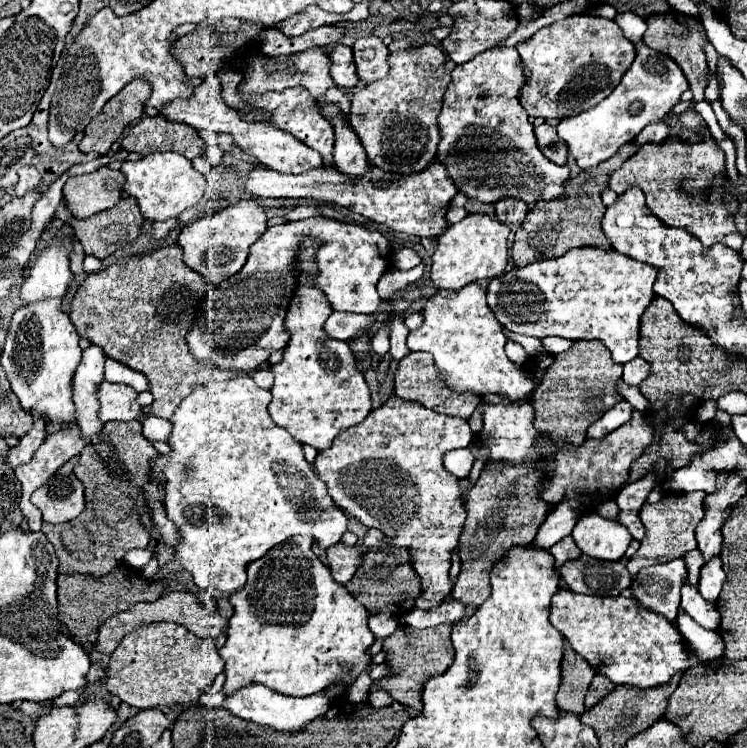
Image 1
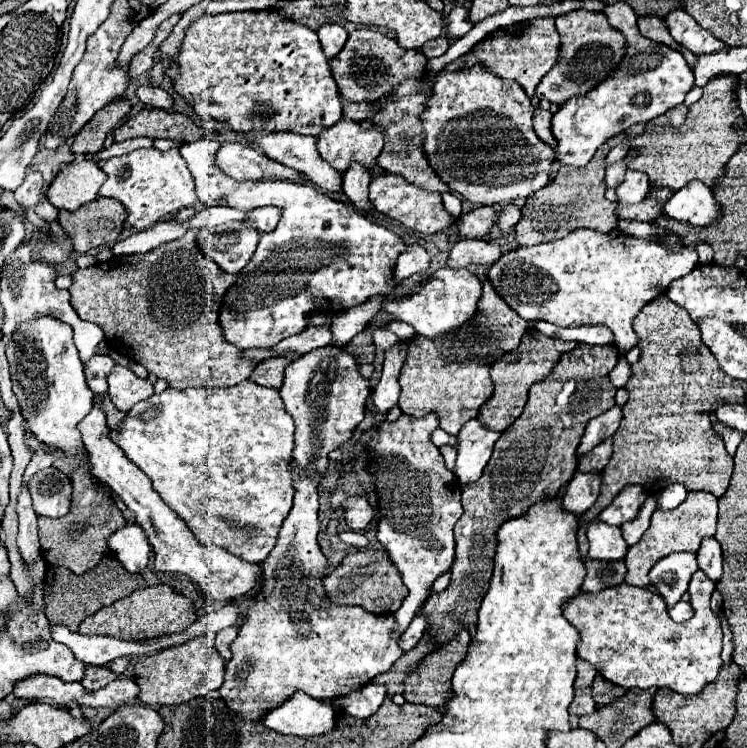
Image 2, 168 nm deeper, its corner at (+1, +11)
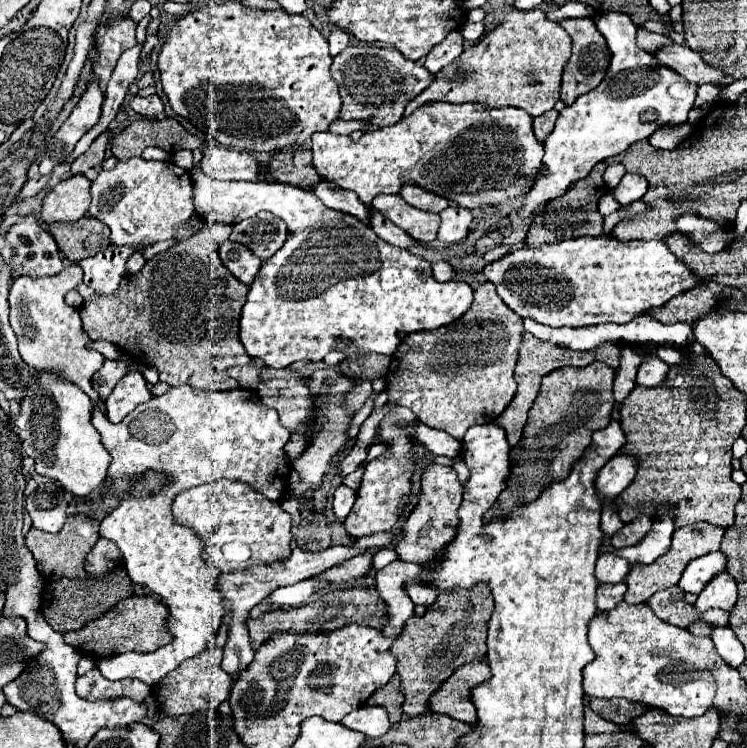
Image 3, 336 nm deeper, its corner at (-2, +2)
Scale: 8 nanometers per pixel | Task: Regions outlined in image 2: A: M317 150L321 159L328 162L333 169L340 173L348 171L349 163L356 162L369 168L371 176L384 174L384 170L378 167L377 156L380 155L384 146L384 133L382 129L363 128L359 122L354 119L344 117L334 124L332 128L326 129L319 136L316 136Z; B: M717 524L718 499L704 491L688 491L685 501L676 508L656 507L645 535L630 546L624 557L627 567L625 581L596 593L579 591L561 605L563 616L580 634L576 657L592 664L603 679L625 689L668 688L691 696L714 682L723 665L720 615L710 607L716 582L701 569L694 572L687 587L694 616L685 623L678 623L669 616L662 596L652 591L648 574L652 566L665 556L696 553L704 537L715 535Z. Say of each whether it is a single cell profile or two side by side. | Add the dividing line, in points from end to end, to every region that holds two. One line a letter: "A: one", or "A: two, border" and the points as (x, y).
A: one
B: two, border (624, 581), (640, 587), (649, 587)

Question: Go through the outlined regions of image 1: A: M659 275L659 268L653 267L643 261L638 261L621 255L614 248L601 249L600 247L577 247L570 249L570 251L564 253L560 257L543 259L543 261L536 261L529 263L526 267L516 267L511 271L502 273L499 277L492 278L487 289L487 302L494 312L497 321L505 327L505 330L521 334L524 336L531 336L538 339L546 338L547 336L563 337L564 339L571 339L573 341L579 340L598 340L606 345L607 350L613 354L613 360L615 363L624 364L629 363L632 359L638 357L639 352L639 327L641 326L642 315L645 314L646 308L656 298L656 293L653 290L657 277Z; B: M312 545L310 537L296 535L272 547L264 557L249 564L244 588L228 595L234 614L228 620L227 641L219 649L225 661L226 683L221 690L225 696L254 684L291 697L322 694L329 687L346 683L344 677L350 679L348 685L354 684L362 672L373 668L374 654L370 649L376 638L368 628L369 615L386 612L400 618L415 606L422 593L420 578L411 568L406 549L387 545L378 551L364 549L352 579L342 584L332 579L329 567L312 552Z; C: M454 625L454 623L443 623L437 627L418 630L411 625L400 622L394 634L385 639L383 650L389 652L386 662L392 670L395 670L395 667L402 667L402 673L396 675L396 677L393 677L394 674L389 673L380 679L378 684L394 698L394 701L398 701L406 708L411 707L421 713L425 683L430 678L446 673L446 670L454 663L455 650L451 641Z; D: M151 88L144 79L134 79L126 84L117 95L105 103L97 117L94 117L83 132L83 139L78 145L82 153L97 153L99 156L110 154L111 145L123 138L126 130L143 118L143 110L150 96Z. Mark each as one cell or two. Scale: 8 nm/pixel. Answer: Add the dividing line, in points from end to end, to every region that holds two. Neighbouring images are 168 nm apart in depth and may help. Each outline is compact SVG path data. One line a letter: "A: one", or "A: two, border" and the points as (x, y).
A: one
B: two, border (344, 584), (345, 590), (369, 614)
C: one
D: one

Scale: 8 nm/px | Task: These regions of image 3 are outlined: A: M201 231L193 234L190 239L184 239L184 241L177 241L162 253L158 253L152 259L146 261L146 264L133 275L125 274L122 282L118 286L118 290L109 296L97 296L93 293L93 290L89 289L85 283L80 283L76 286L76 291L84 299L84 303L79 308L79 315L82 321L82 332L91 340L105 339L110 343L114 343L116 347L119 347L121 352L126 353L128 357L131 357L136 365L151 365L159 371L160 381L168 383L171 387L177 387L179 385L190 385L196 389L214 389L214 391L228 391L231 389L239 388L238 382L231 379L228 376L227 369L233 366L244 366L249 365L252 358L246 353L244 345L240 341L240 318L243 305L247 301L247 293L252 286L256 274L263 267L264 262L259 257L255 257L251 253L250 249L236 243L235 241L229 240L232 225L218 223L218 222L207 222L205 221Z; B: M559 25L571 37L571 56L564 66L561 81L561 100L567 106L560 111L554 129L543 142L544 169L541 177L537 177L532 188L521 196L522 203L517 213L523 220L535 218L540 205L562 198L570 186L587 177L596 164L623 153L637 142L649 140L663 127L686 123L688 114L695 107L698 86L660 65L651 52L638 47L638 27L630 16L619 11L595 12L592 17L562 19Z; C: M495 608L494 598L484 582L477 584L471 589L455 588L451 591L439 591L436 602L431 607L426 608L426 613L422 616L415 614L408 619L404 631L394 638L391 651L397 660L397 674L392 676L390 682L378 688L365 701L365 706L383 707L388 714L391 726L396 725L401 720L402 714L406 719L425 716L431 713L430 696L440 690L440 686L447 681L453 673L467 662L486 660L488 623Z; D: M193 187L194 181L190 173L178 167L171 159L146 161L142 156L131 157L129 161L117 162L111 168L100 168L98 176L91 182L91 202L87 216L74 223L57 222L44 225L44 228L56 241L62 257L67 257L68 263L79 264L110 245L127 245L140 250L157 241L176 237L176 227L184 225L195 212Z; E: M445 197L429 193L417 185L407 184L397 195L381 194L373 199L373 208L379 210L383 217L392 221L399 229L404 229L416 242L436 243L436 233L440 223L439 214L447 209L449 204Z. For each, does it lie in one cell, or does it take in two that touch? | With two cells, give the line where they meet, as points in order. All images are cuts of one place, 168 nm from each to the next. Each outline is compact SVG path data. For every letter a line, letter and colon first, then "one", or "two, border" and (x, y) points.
A: two, border (228, 240), (218, 248), (219, 259), (241, 282), (249, 287)
B: two, border (592, 17), (595, 28), (609, 50), (609, 62), (600, 83), (567, 106)
C: two, border (397, 673), (400, 679), (399, 691), (404, 698), (401, 704), (401, 711), (403, 713)
D: two, border (87, 216), (97, 218), (108, 228), (109, 242), (111, 244)
E: two, border (399, 194), (401, 198), (412, 206), (438, 214)

